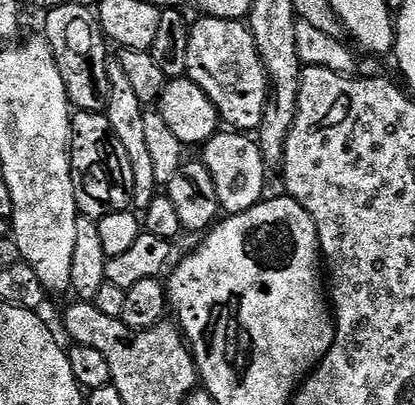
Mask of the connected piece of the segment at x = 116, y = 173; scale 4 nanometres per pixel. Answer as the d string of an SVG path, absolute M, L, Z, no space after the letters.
M77 112L73 116L73 181L75 202L80 215L101 220L107 214L127 212L134 207L135 170L127 149L119 142L119 134L111 126L108 115L103 112Z

